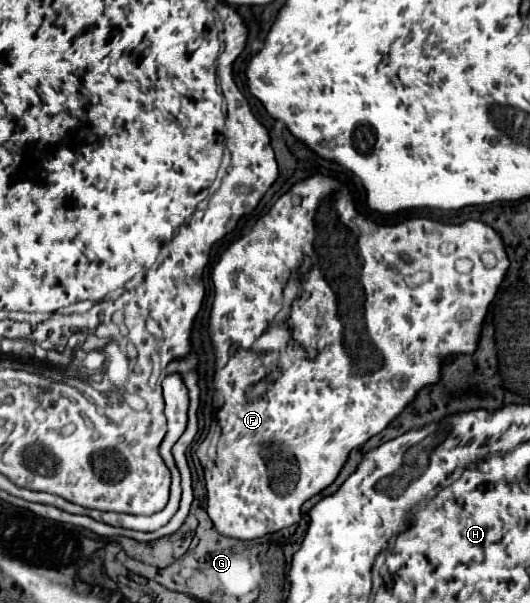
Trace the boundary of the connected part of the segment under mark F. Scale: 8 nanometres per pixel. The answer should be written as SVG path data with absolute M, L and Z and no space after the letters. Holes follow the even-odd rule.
M313 175L305 181L299 181L283 197L279 197L275 201L275 205L271 207L271 211L255 223L255 227L251 229L249 235L237 239L235 243L231 243L225 249L219 263L215 265L215 273L211 275L213 285L215 285L215 299L213 299L213 309L211 309L209 333L211 333L213 347L215 347L215 397L213 397L213 403L217 407L217 425L213 425L213 431L219 429L219 433L209 431L205 441L199 445L197 455L199 455L201 465L205 469L207 513L211 517L215 529L225 537L251 541L251 539L259 539L263 535L277 533L285 527L299 523L303 503L307 499L311 499L313 495L321 493L325 487L329 487L335 481L343 463L347 461L349 451L363 445L373 435L381 433L389 425L389 421L393 421L405 409L405 405L413 401L415 393L421 387L439 381L439 365L445 357L449 357L451 353L455 355L455 353L473 353L475 351L475 341L479 337L483 317L485 317L487 307L493 301L503 277L505 277L507 267L509 267L509 259L507 259L501 237L489 225L485 225L481 221L467 221L463 225L439 225L431 219L417 217L417 219L407 219L405 223L399 223L393 227L381 227L373 221L367 221L363 215L357 213L351 193L341 181L325 177L325 175ZM463 257L473 261L473 269L467 275L455 271L455 261L463 259ZM301 269L303 269L303 279L299 279L301 291L297 293L297 299L291 305L291 313L285 321L285 325L291 329L289 345L283 351L253 353L251 345L265 333L267 325L275 319L275 315L283 307L285 281L289 279L289 275L293 271L301 275ZM303 347L315 349L317 357L309 357L303 351ZM281 353L287 353L287 365L283 365ZM277 369L281 371L279 383L269 383L267 391L261 397L249 397L249 391Z

